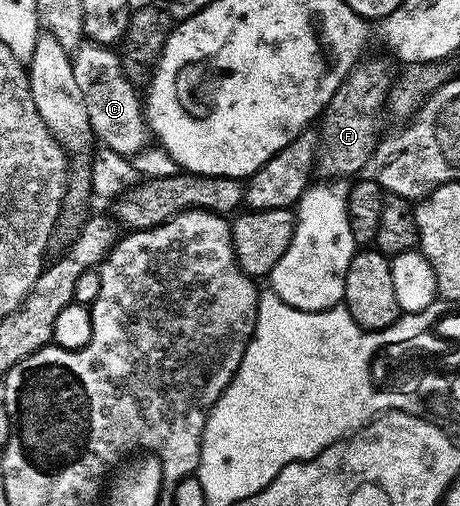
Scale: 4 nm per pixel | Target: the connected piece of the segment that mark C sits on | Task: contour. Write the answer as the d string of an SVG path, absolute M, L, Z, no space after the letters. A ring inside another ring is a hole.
M84 40L72 53L71 65L77 86L89 110L92 135L104 147L132 157L148 145L150 129L143 113L143 102L136 85L124 74L120 55L106 45ZM115 52L115 53L114 53Z

